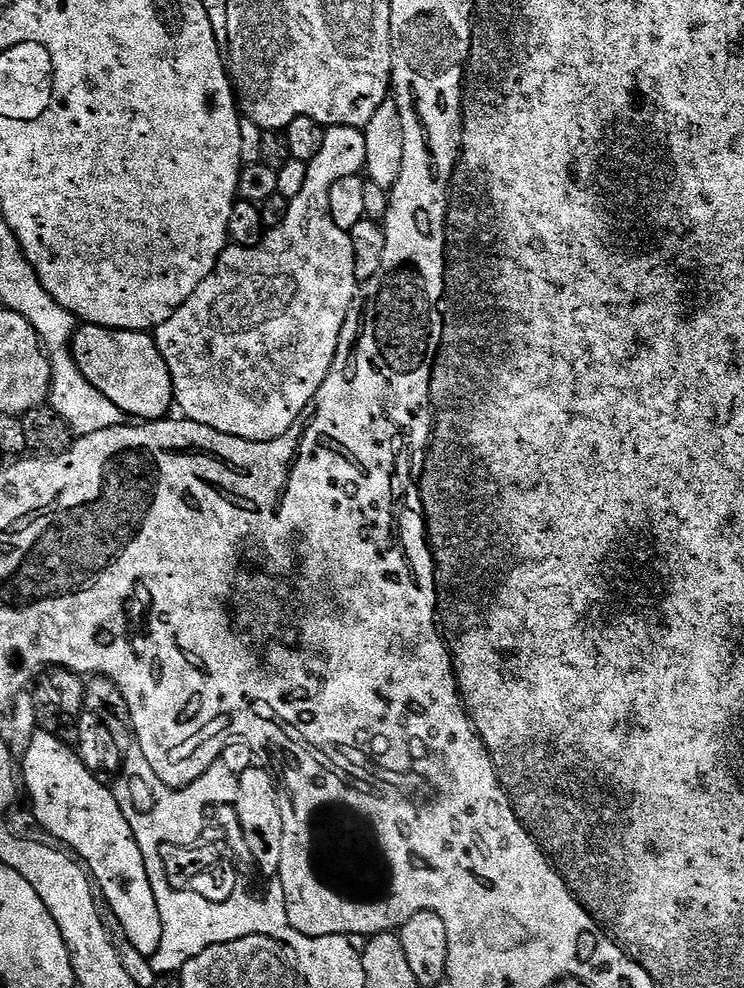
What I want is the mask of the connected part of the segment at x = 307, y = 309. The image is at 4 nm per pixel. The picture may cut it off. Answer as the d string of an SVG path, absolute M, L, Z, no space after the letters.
M328 128L324 134L322 150L318 150L318 158L308 163L306 174L306 186L302 186L302 194L298 198L289 201L289 212L280 228L269 231L264 241L253 248L241 248L229 246L224 249L223 254L218 258L214 270L190 294L190 298L180 307L179 310L166 322L162 322L154 330L156 345L166 358L166 366L172 375L172 391L174 393L174 404L177 409L181 408L183 419L193 420L202 426L210 426L222 434L230 434L234 438L242 438L250 442L266 442L286 434L295 426L301 414L308 409L308 404L314 398L318 386L326 382L326 374L330 374L330 366L334 362L334 354L338 350L338 342L342 338L344 324L353 315L352 303L356 300L356 283L358 277L354 270L354 246L349 233L344 232L338 226L334 226L334 218L330 218L330 190L338 178L350 178L364 172L366 162L366 142L363 131L347 128Z

